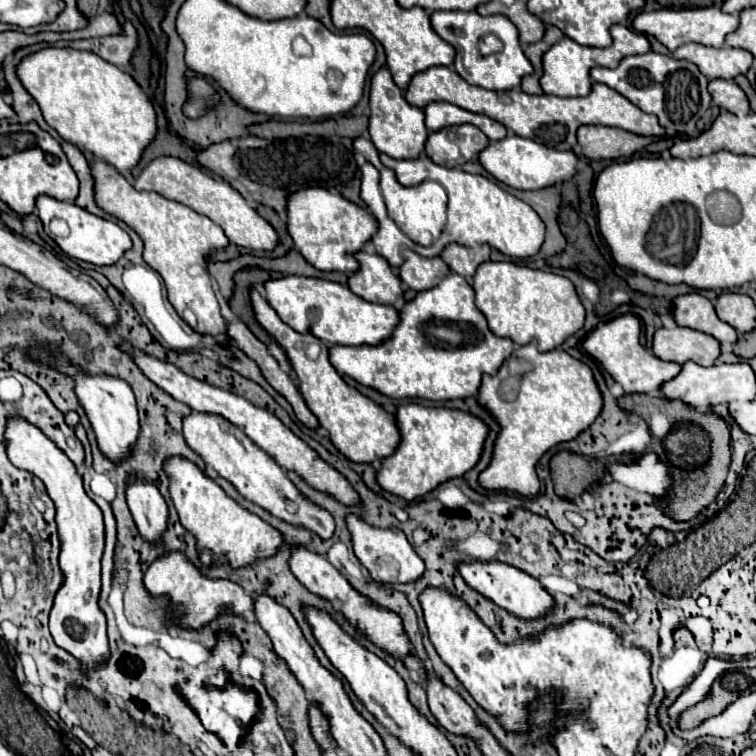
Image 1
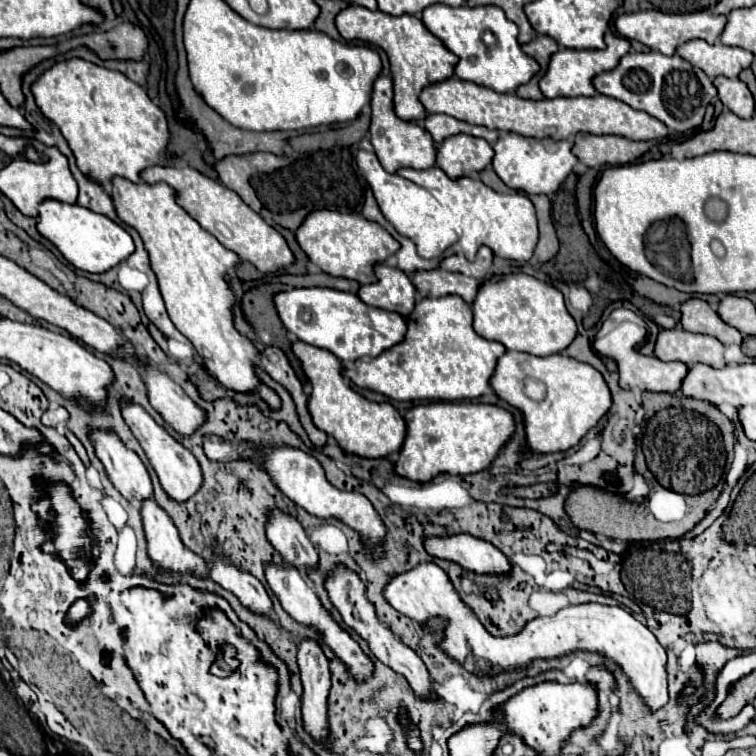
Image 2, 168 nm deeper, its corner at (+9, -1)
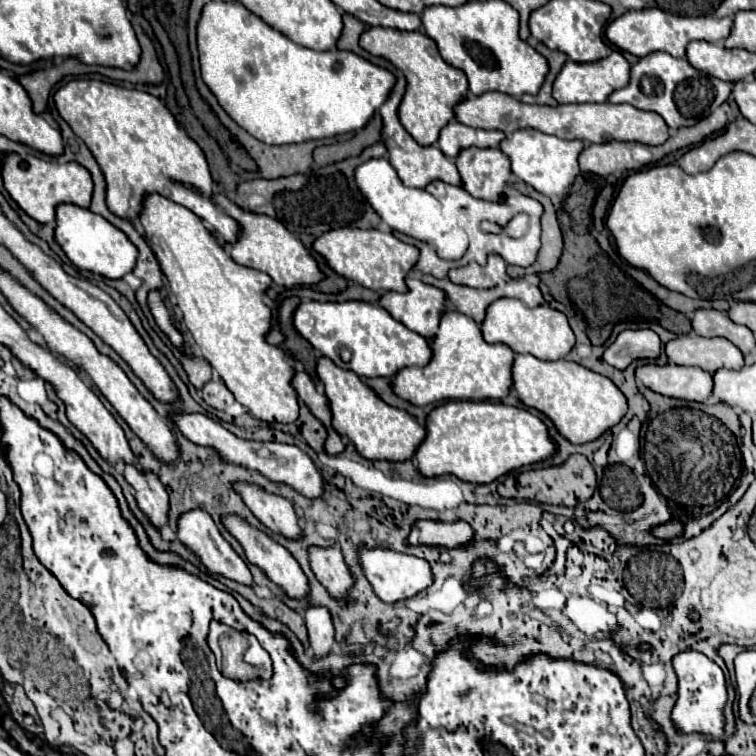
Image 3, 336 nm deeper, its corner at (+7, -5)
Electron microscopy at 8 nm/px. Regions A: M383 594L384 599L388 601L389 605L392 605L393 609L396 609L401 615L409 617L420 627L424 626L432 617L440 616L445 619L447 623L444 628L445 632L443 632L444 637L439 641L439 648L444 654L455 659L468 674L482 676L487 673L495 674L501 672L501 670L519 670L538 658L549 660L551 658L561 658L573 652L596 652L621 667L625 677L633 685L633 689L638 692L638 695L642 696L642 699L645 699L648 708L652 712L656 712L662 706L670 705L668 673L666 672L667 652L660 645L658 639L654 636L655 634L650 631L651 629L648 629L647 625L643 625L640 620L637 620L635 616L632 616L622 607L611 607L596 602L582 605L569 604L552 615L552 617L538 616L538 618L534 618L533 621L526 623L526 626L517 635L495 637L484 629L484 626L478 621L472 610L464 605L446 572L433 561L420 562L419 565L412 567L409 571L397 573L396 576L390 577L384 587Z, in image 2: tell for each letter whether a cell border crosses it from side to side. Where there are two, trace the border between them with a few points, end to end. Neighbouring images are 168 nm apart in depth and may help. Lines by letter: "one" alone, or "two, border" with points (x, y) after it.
A: one

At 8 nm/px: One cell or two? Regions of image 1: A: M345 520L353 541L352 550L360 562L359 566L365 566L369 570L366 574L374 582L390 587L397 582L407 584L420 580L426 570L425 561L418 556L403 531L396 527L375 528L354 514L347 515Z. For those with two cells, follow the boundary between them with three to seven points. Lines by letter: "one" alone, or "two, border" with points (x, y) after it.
A: one

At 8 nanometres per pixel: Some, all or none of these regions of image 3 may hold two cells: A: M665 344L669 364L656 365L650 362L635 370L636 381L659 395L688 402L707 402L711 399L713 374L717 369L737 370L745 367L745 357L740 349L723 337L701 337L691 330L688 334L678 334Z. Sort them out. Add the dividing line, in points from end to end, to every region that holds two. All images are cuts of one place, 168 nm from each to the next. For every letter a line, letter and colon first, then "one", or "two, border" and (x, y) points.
A: two, border (669, 364), (693, 365), (712, 374)

